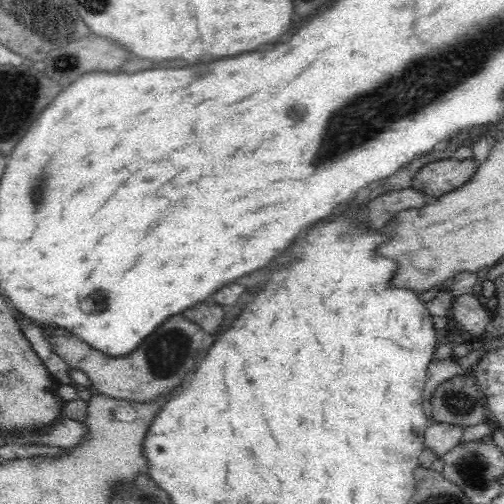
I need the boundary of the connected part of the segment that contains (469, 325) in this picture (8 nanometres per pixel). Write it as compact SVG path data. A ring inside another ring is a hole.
M471 294L458 297L450 309L448 316L473 336L480 336L490 322L489 309L481 305L478 299Z

